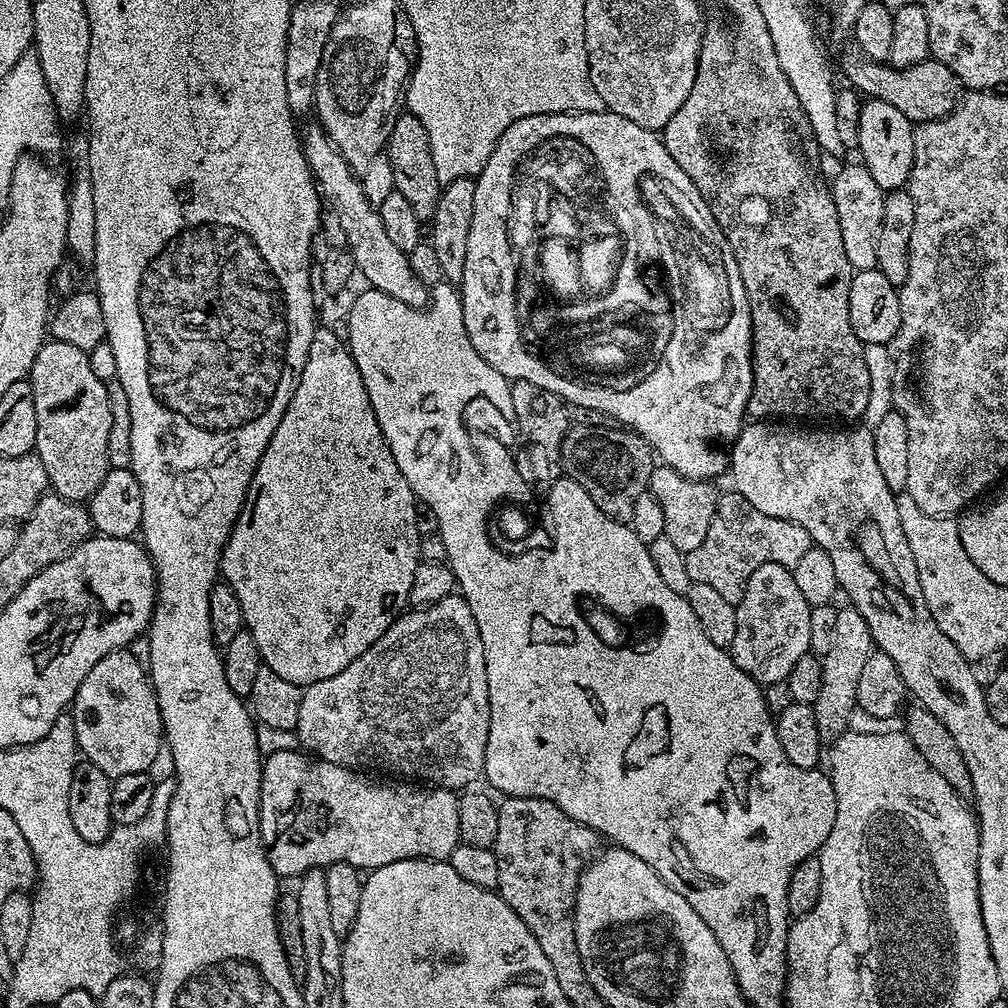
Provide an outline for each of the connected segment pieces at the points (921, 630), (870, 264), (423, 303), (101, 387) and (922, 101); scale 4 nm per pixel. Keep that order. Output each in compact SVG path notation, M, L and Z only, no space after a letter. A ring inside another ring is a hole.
M748 422L741 427L736 439L730 445L731 487L735 491L740 492L742 498L746 498L746 502L750 502L750 506L755 506L756 509L762 510L762 514L770 514L770 518L789 520L805 528L810 534L813 545L826 550L826 554L830 554L830 558L834 561L834 574L838 574L839 591L843 595L845 592L852 599L849 600L851 607L856 608L862 614L862 618L866 618L866 626L870 626L873 645L879 651L890 654L890 658L894 661L894 666L898 666L898 674L902 674L902 682L905 689L910 693L911 699L912 696L916 699L913 701L919 707L930 710L930 714L934 714L934 718L938 718L938 722L942 722L942 726L946 726L946 730L954 730L958 724L966 724L966 722L988 722L990 710L986 710L985 685L982 683L982 680L980 684L979 678L972 673L973 665L960 653L958 646L954 646L954 642L950 642L950 638L938 628L938 623L935 622L926 604L925 595L922 594L918 567L915 565L914 555L910 552L910 543L906 540L906 534L902 534L902 522L899 521L898 506L896 505L897 493L892 492L890 486L886 486L886 481L882 478L877 458L874 455L872 428L868 426L866 428L840 426L837 427L840 428L837 432L827 432L824 428L787 428L784 424L787 423Z
M855 163L846 165L830 180L830 191L838 210L838 226L842 226L842 247L846 249L846 258L852 269L859 270L876 267L885 191L878 186L878 182L874 182L870 170L866 170L863 163Z
M312 122L308 129L303 129L304 160L312 171L314 179L320 183L319 191L325 205L332 207L340 228L344 231L346 247L354 254L356 271L369 289L390 294L390 298L398 298L398 302L406 302L406 306L425 309L430 303L430 288L425 281L414 274L408 261L408 253L398 250L394 242L386 234L386 226L382 226L382 218L377 205L371 204L360 185L360 176L349 166L346 158L332 145L332 139L324 133L324 127Z
M49 339L38 350L30 373L30 383L34 390L34 414L38 414L34 451L42 458L42 466L46 466L51 491L63 500L86 502L94 490L102 486L102 478L106 478L109 469L106 446L110 442L112 415L107 383L99 380L94 370L90 370L87 352L78 350L78 346L70 346L70 342L54 339Z
M851 51L844 56L844 76L849 80L845 81L861 97L890 102L890 106L902 110L902 114L916 124L941 120L952 113L962 99L960 79L946 66L942 66L942 62L929 58L918 62L918 66L894 68L887 62L862 58L859 51Z

